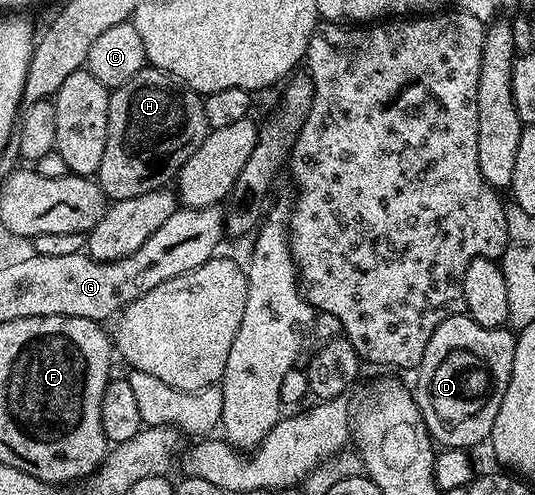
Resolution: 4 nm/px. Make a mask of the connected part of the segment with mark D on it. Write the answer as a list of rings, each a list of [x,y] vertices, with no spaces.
[[[466,314],[445,318],[445,322],[433,330],[433,338],[429,338],[429,346],[425,346],[425,354],[417,369],[419,377],[413,383],[413,395],[436,445],[471,450],[474,444],[482,440],[484,443],[490,437],[493,422],[497,419],[497,410],[501,410],[501,398],[505,398],[505,390],[513,374],[516,333],[507,331],[506,327],[481,326]]]

